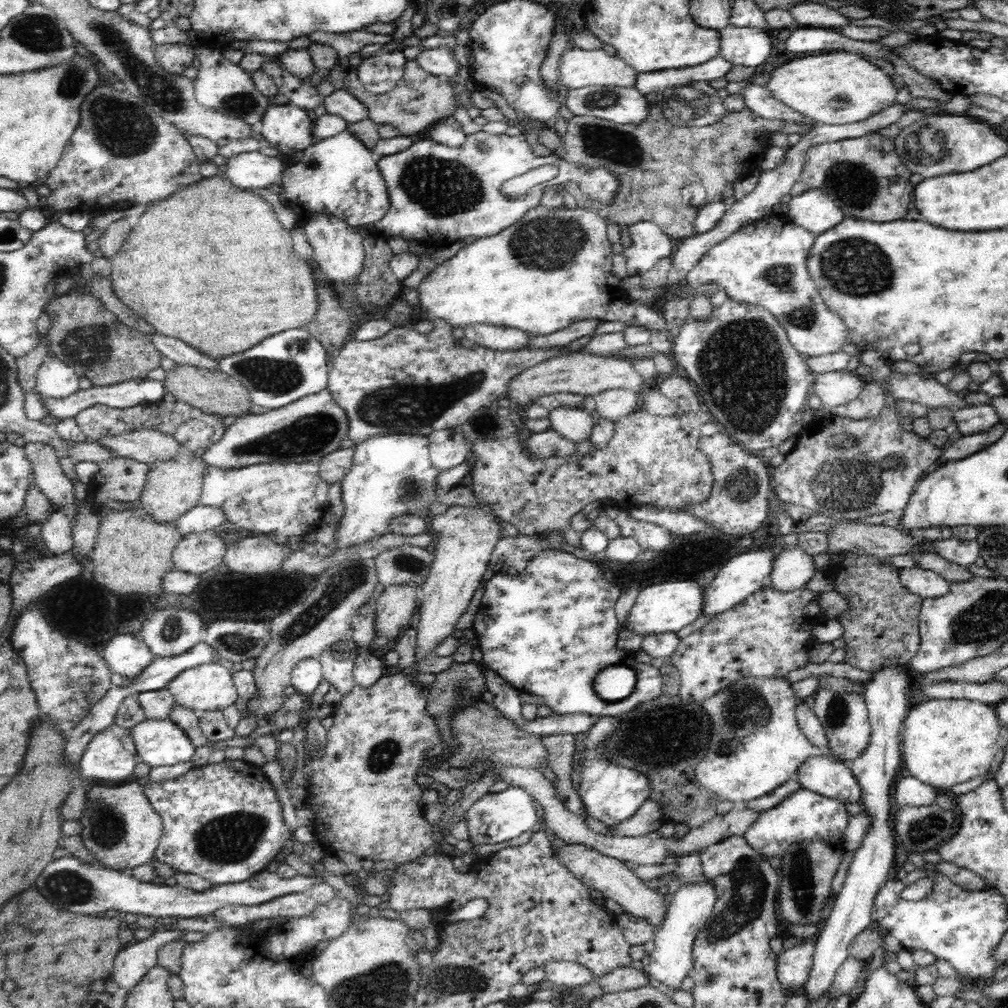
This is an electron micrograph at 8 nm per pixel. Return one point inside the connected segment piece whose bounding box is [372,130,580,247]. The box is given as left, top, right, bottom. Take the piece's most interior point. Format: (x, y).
(439, 194)

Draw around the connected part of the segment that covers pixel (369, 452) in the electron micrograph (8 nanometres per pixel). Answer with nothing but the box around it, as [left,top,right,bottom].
[331,434,441,552]

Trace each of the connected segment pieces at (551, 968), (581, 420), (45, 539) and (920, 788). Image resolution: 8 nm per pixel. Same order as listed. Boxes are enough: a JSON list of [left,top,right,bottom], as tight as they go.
[[545,961,598,988],[548,408,594,443],[38,508,74,556],[894,777,938,808]]

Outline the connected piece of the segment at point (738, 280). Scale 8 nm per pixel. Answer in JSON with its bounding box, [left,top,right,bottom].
[687,214,850,358]

